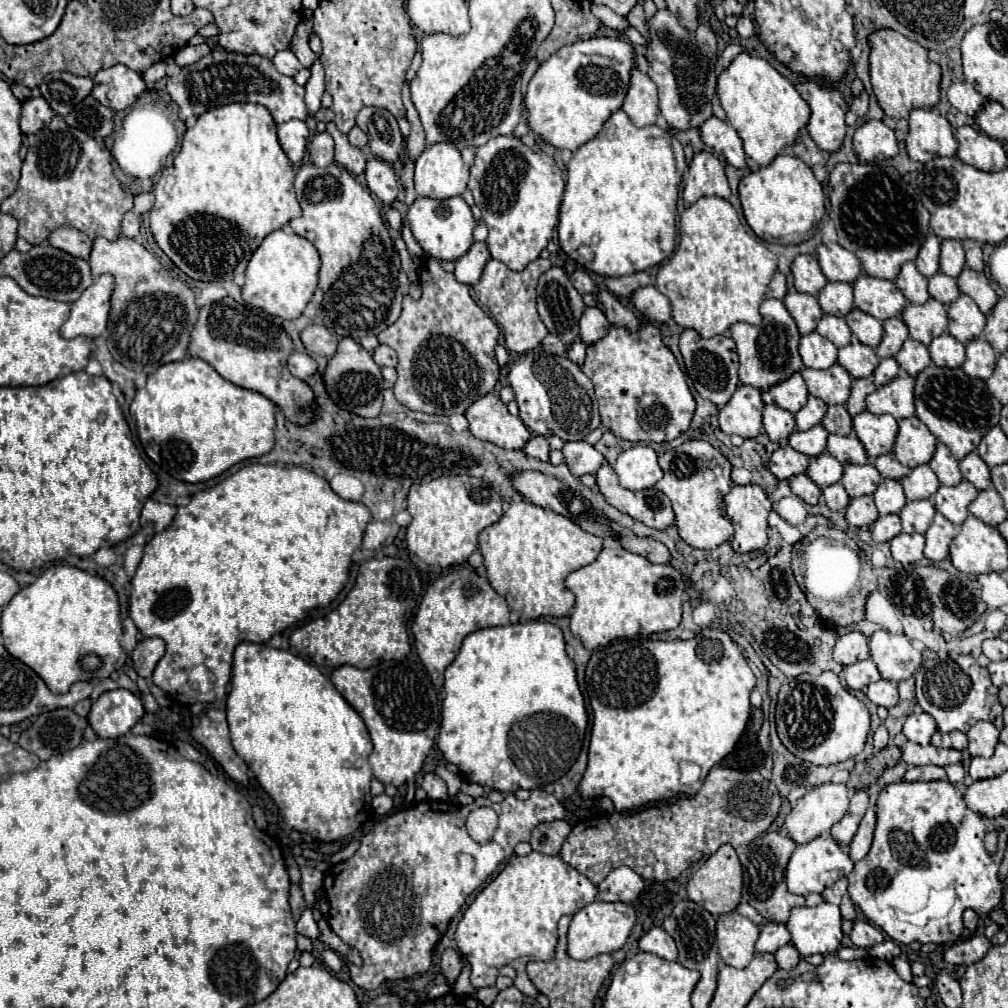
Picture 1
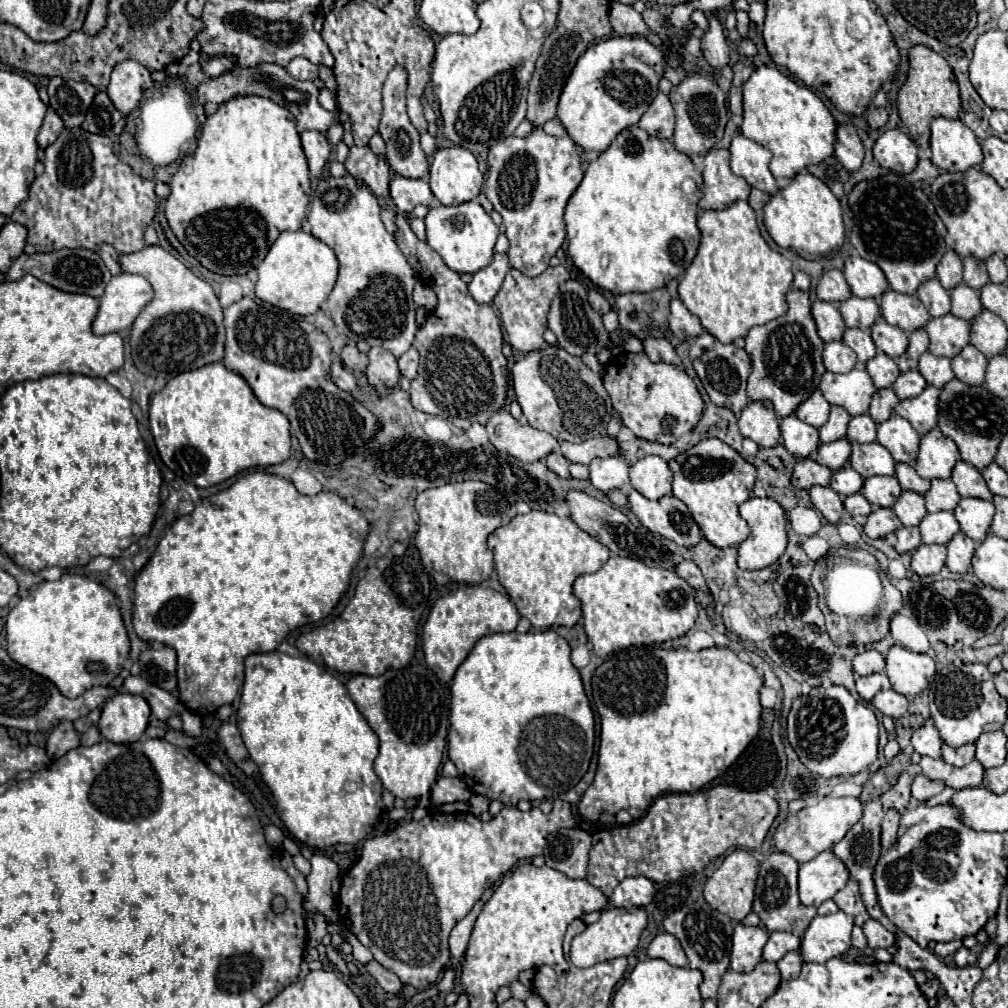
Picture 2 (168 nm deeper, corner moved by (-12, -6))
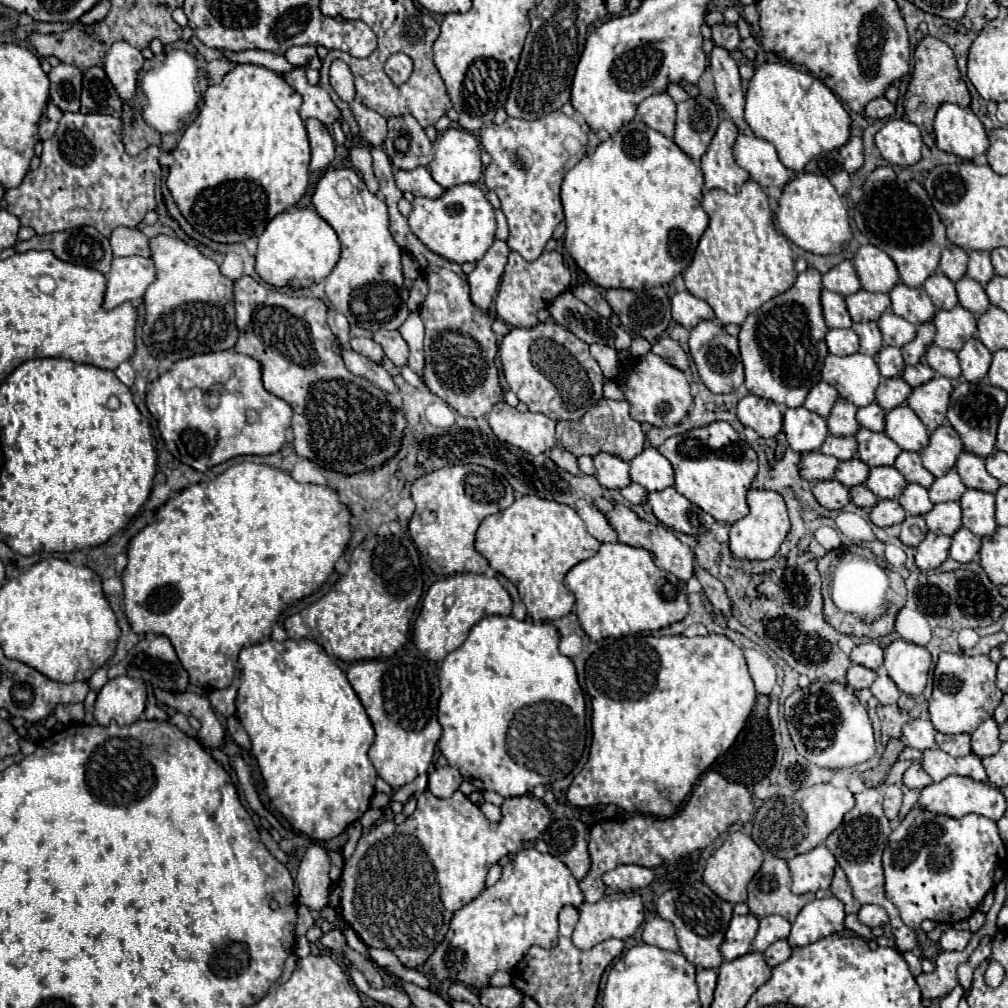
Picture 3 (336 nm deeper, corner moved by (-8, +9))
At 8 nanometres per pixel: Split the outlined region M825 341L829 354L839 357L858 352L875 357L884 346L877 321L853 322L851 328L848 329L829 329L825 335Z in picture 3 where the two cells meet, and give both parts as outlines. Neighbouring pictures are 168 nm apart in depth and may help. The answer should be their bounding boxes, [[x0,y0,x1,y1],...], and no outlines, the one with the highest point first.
[[851,321,884,357],[825,328,859,357]]

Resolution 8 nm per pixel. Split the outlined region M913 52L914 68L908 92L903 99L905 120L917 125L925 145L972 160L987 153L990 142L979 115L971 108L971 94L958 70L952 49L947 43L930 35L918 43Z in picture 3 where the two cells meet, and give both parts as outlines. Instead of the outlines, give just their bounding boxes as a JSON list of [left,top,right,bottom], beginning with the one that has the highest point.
[[903,35,971,149],[933,103,990,160]]

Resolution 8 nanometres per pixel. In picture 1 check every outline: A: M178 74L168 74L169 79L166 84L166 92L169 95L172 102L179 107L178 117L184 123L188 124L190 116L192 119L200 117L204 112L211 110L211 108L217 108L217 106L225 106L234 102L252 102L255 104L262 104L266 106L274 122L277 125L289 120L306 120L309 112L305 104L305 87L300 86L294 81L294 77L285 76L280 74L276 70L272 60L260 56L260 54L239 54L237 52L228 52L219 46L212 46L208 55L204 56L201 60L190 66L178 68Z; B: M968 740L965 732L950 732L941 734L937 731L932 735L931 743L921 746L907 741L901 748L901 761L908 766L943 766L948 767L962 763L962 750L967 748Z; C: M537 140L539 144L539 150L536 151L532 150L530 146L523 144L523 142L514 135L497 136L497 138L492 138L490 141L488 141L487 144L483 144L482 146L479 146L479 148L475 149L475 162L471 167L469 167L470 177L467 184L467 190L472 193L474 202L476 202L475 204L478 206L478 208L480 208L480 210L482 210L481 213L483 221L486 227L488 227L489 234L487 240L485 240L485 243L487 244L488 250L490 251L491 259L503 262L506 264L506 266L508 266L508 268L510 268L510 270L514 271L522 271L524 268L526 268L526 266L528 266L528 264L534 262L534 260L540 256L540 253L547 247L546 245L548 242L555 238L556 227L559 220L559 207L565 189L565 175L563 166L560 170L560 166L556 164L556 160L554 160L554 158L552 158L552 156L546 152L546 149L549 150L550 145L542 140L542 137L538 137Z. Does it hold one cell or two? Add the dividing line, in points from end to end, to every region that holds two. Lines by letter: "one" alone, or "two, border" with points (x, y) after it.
A: one
B: two, border (930, 743), (938, 747), (954, 748), (960, 751)
C: one

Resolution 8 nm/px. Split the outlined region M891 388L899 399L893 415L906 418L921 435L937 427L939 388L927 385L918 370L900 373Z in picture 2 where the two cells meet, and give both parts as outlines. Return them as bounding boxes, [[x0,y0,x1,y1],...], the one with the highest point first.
[[891,370,926,400],[893,385,939,435]]

